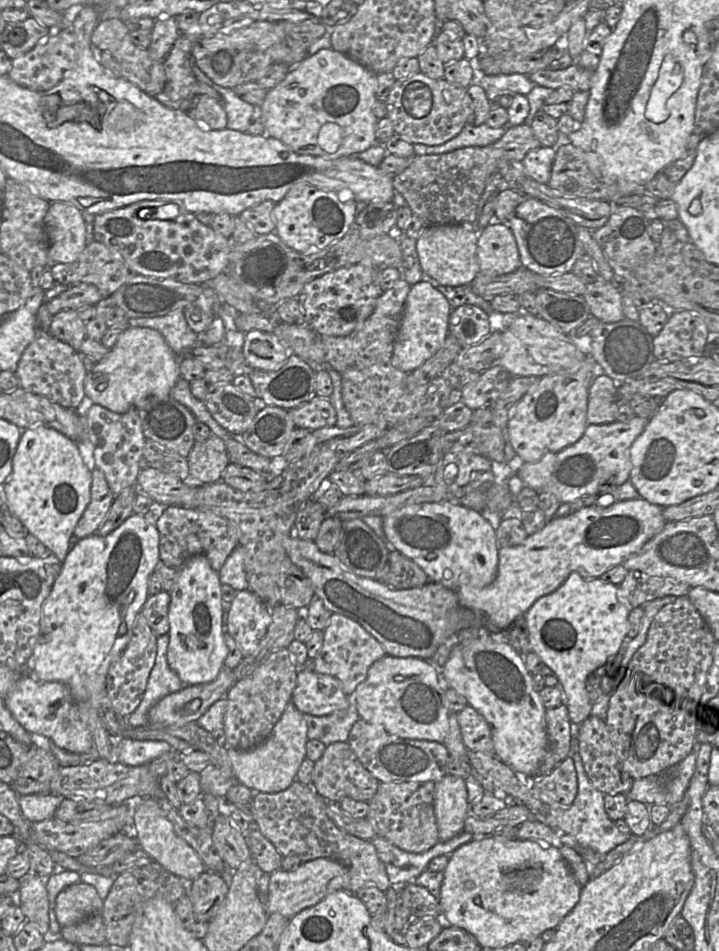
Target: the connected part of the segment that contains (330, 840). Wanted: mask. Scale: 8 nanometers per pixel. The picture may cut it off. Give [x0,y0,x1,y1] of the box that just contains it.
[251,780,406,909]

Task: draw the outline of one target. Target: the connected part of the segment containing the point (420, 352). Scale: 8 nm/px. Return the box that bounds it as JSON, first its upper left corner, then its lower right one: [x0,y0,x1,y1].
[390,281,452,373]

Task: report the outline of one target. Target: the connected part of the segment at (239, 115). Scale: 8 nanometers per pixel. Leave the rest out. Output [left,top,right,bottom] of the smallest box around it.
[192,64,259,132]

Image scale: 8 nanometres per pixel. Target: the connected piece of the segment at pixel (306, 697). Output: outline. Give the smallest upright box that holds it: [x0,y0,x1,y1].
[291,669,352,717]

